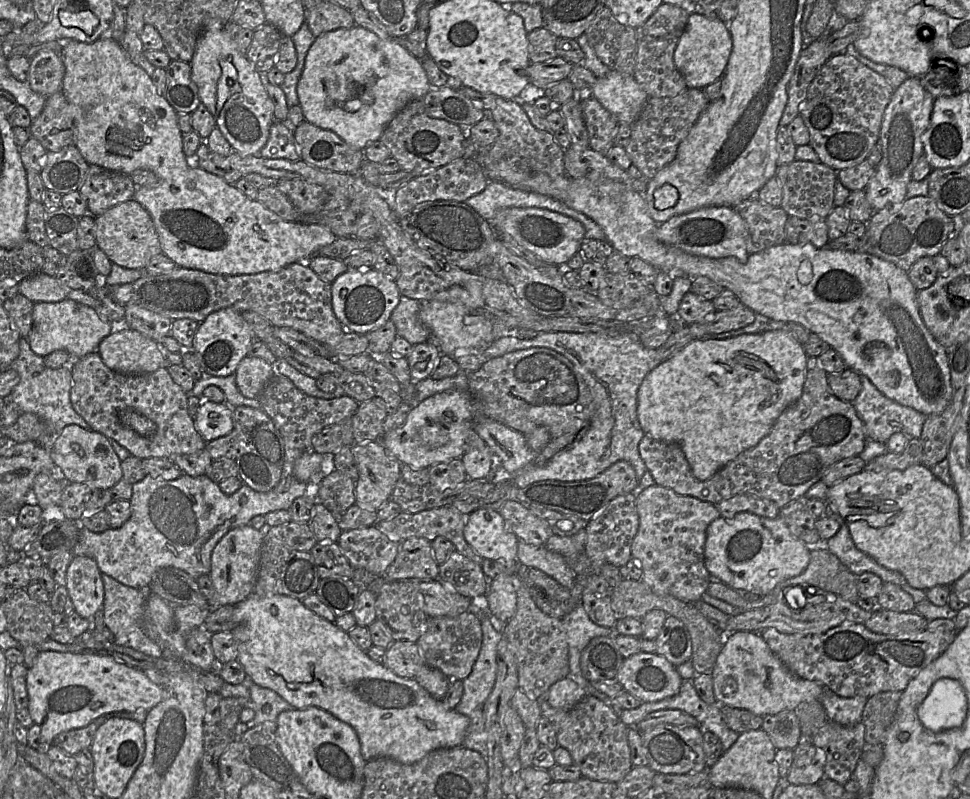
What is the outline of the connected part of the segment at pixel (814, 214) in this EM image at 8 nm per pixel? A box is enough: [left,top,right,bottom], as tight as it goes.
[776,160,837,220]

